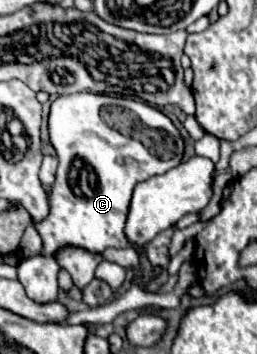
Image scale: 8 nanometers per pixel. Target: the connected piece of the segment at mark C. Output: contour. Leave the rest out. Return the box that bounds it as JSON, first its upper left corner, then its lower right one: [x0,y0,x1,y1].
[34,92,184,256]

